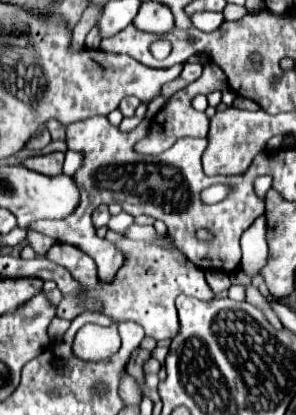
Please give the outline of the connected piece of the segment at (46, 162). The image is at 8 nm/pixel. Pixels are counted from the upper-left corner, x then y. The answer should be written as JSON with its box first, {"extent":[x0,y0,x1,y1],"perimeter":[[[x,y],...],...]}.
{"extent":[23,152,63,176],"perimeter":[[[51,152],[51,154],[43,154],[43,156],[31,156],[31,158],[23,160],[23,166],[29,170],[35,170],[39,174],[45,174],[45,176],[57,176],[57,174],[61,174],[61,168],[63,168],[63,154]]]}

